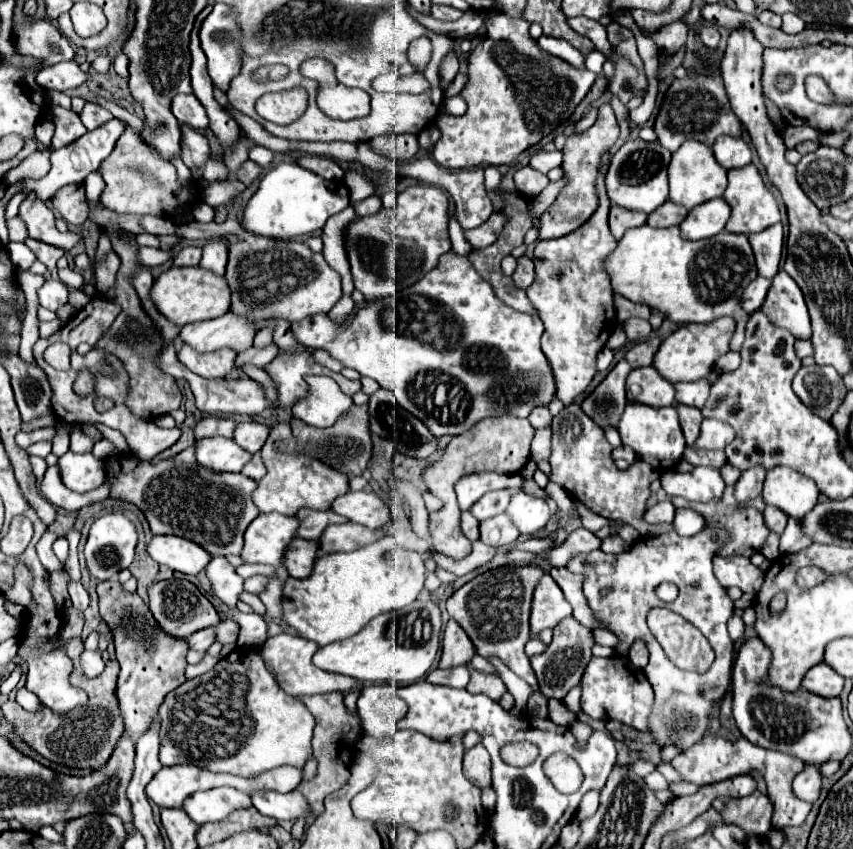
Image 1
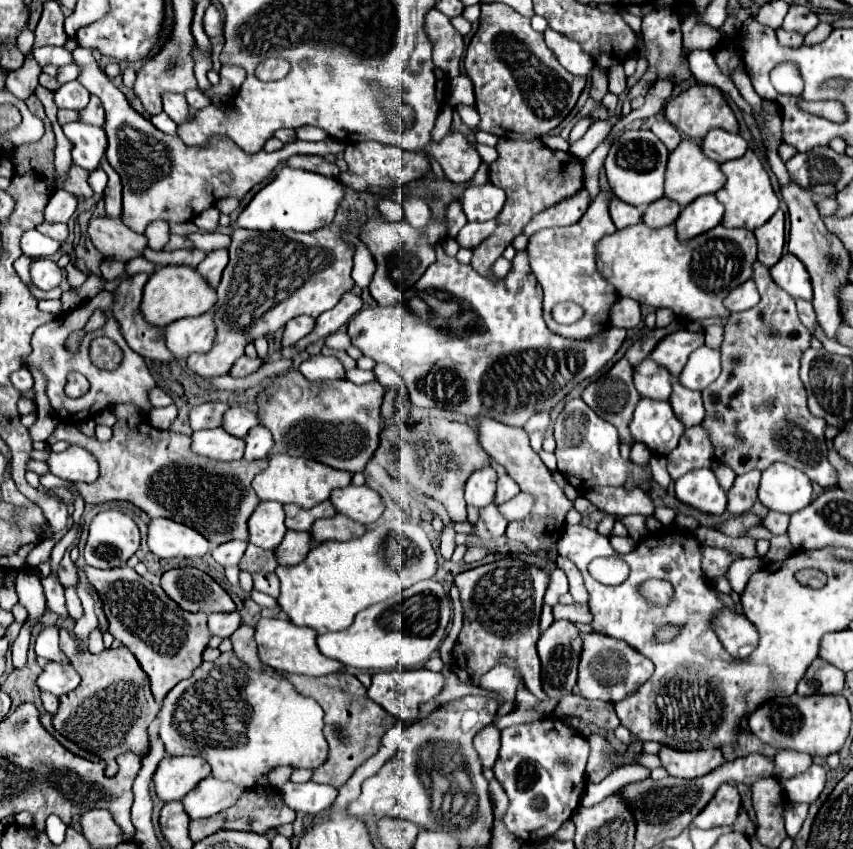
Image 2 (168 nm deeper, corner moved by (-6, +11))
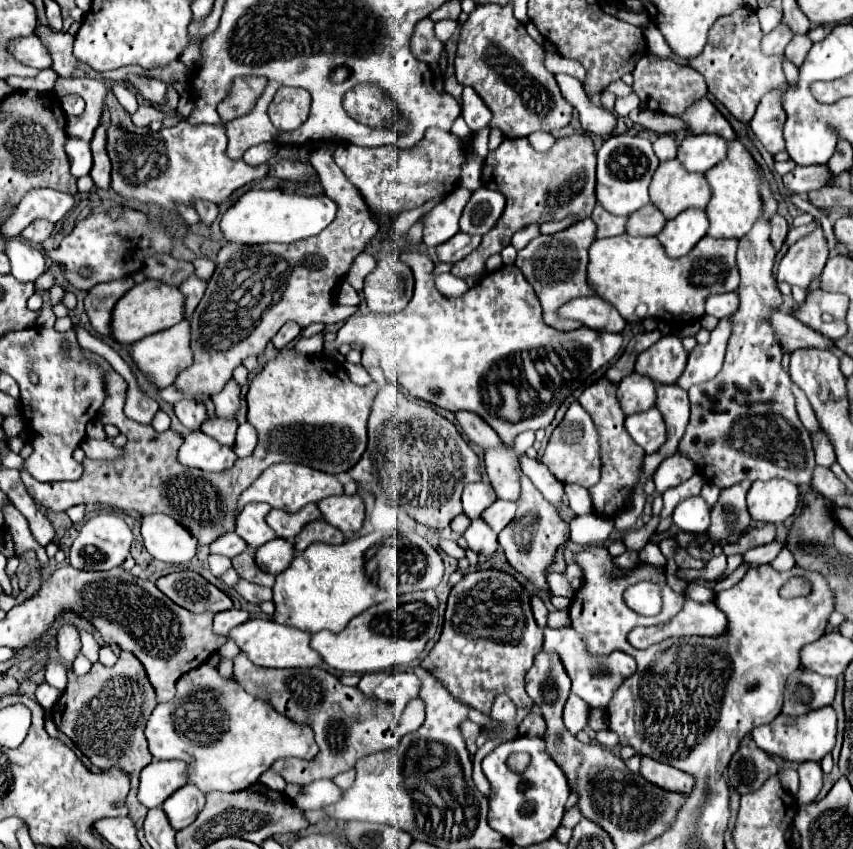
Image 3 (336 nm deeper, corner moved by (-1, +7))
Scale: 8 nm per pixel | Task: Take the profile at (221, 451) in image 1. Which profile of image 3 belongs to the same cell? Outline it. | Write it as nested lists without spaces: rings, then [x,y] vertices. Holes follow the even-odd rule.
[[[191,432],[185,436],[177,460],[187,468],[199,468],[207,472],[223,472],[231,468],[237,460],[237,454],[231,446],[223,446],[201,432]]]

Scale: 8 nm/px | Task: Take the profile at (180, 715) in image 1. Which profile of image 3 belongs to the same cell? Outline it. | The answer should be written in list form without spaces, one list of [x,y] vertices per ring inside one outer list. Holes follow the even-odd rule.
[[[207,664],[179,678],[175,698],[157,704],[147,722],[145,736],[155,760],[183,760],[189,764],[187,780],[203,792],[245,790],[275,760],[289,756],[311,760],[319,752],[309,726],[291,722],[273,710],[269,702],[247,694],[233,678],[221,678]]]

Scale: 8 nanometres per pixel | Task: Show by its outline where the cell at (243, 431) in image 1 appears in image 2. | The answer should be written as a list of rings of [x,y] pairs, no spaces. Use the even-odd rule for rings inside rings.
[[[232,406],[226,414],[224,414],[224,422],[222,422],[222,428],[226,432],[230,432],[232,436],[238,436],[238,438],[244,438],[248,434],[250,428],[258,426],[260,420],[258,420],[258,412],[252,412],[244,406]]]

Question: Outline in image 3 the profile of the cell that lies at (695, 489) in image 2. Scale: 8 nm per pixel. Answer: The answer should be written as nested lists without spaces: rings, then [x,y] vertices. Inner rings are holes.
[[[701,496],[695,498],[687,498],[683,500],[675,512],[673,512],[673,522],[677,524],[677,528],[681,528],[683,532],[693,532],[693,534],[703,534],[709,528],[709,516],[711,516],[711,508],[707,506],[707,502],[703,502]]]

